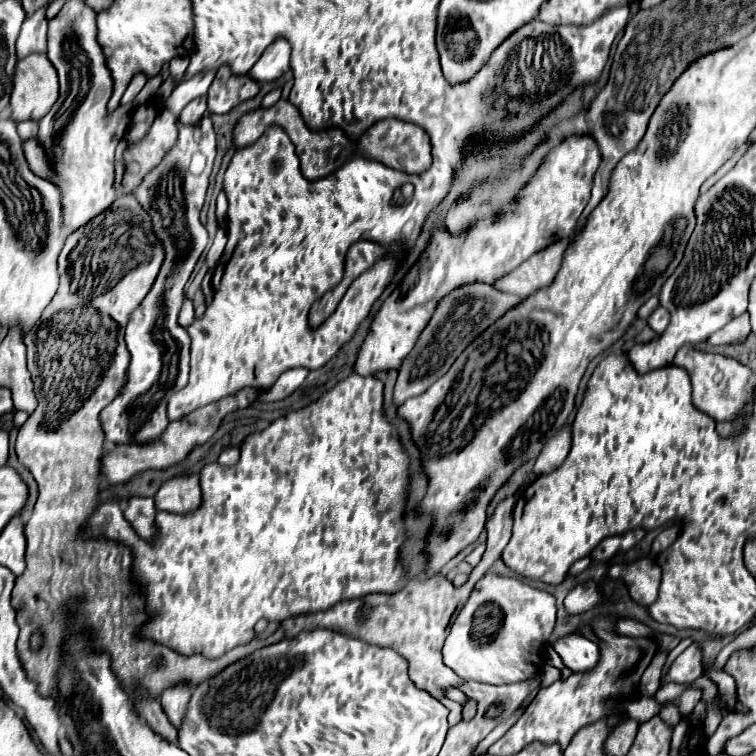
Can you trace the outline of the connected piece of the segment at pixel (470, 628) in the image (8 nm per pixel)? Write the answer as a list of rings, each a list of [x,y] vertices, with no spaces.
[[[485,574],[471,590],[463,610],[443,646],[443,662],[459,676],[485,684],[513,684],[535,676],[543,664],[543,648],[551,636],[557,621],[556,599],[549,592],[537,590],[517,578]]]

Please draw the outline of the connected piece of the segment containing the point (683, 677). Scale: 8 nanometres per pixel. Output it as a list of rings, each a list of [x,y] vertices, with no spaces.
[[[691,644],[683,654],[679,654],[673,660],[661,686],[669,684],[669,682],[675,682],[675,684],[691,684],[693,682],[693,652],[701,652],[697,644]]]

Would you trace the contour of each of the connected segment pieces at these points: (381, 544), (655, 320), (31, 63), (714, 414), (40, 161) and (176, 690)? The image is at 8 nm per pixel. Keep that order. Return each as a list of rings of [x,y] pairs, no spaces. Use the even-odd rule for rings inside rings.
[[[353,373],[343,382],[339,382],[331,392],[327,392],[317,402],[313,402],[311,406],[275,420],[263,432],[251,434],[241,446],[241,460],[237,466],[233,466],[233,468],[225,468],[221,464],[203,466],[203,470],[201,470],[201,490],[203,490],[201,508],[197,512],[191,512],[185,516],[157,512],[159,532],[151,544],[147,544],[145,540],[141,540],[135,534],[135,530],[123,518],[123,512],[121,512],[119,502],[115,498],[107,498],[99,504],[99,508],[91,516],[85,532],[89,532],[89,536],[107,536],[111,540],[125,542],[133,550],[133,556],[135,556],[133,574],[141,580],[141,584],[145,588],[143,594],[147,600],[147,608],[151,612],[151,620],[143,628],[143,634],[147,638],[157,640],[183,656],[201,654],[205,658],[217,658],[217,656],[223,656],[225,652],[233,650],[235,646],[251,642],[253,626],[259,618],[267,618],[271,622],[281,622],[281,620],[299,615],[300,612],[295,608],[301,608],[302,614],[309,614],[327,610],[333,604],[337,604],[339,600],[361,598],[361,596],[373,594],[373,592],[381,592],[381,594],[399,592],[403,588],[403,580],[407,578],[407,570],[403,570],[403,566],[399,562],[399,554],[401,554],[403,542],[407,540],[405,520],[401,522],[401,518],[405,516],[405,504],[409,498],[409,482],[411,482],[409,454],[405,452],[405,448],[399,440],[399,432],[395,430],[395,426],[389,424],[389,420],[383,414],[383,382],[377,380],[375,376],[363,378],[363,376],[355,376]]]
[[[657,306],[655,312],[649,316],[647,322],[649,322],[649,326],[651,326],[657,334],[663,334],[665,328],[667,328],[667,324],[669,324],[669,312],[667,312],[663,306]]]
[[[29,54],[17,62],[11,92],[11,120],[39,122],[59,96],[57,70],[45,54]]]
[[[683,346],[677,350],[673,364],[687,370],[693,384],[693,404],[715,422],[731,422],[745,410],[745,406],[753,404],[753,392],[747,390],[747,382],[751,380],[753,370],[745,368],[737,360],[719,354],[699,352],[693,350],[691,346]]]
[[[37,138],[25,142],[25,144],[23,144],[23,150],[25,150],[25,158],[27,158],[27,162],[29,162],[29,168],[31,168],[37,176],[47,178],[47,176],[53,174],[53,172],[49,170],[49,162],[47,162],[47,158],[45,158],[45,154],[43,154]]]
[[[175,684],[171,688],[167,688],[163,694],[161,694],[161,704],[163,704],[163,710],[165,714],[169,716],[171,724],[179,728],[183,716],[185,716],[185,710],[187,710],[187,704],[189,704],[189,698],[191,698],[191,684]]]

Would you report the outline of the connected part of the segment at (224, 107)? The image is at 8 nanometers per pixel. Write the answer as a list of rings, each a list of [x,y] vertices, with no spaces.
[[[221,66],[209,88],[209,112],[225,114],[239,102],[245,102],[257,94],[257,82],[251,76],[231,74],[227,66]]]

